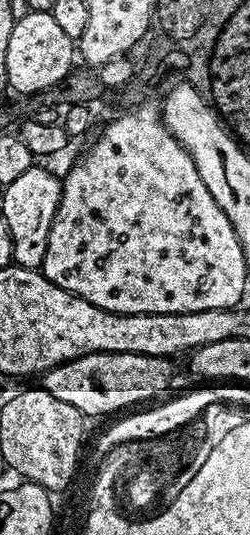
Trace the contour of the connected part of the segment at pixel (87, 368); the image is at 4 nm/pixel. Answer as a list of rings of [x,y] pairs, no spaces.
[[[130,352],[87,354],[47,370],[42,375],[42,389],[50,392],[50,396],[55,396],[57,400],[78,408],[78,412],[89,419],[99,414],[116,416],[129,408],[151,403],[155,394],[162,393],[172,382],[172,365],[174,362],[171,358],[138,356]]]

